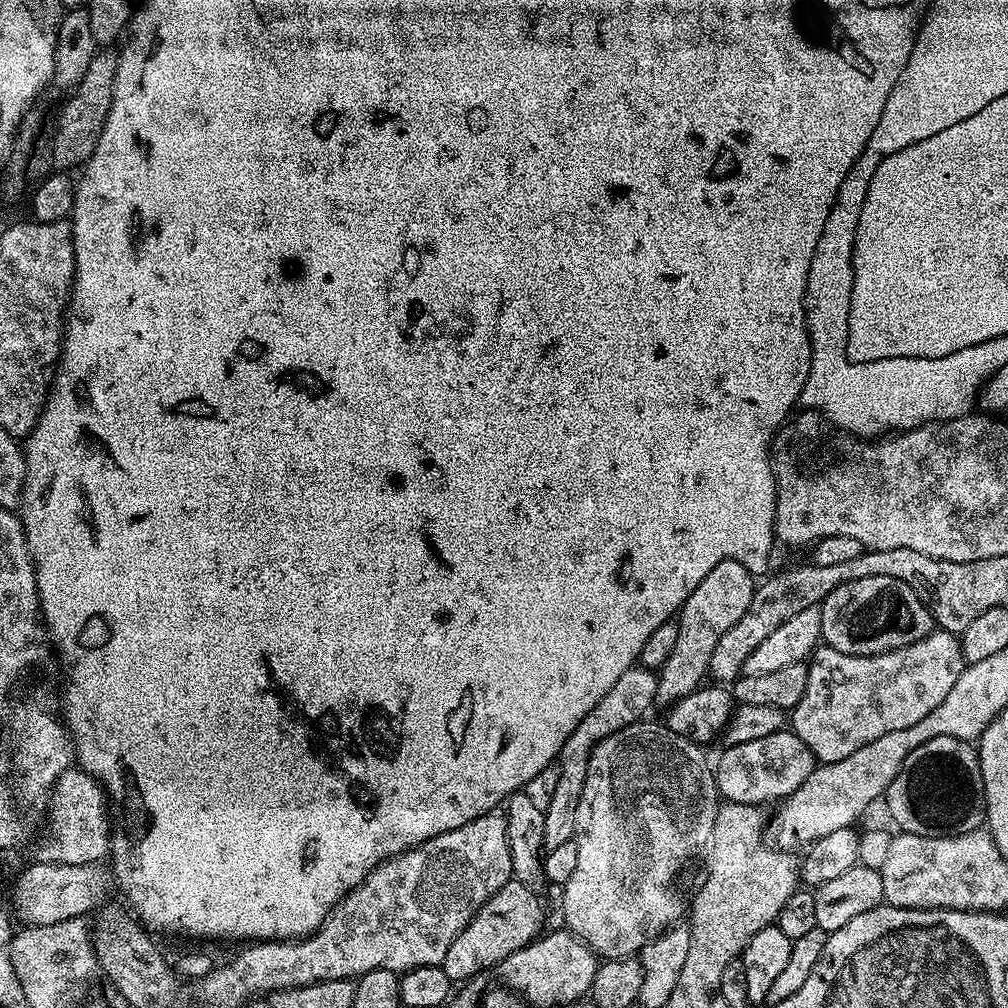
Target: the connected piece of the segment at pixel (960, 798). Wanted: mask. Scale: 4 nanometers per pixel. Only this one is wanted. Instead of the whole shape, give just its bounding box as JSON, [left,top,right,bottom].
[886,736,986,836]

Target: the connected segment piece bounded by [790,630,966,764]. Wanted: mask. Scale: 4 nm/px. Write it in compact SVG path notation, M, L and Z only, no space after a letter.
M933 630L929 636L922 638L918 642L907 644L882 654L874 654L873 656L842 654L838 650L827 646L817 647L816 651L812 653L808 664L806 694L802 694L802 702L798 702L798 706L791 709L790 712L791 731L795 732L798 738L802 738L802 742L806 742L806 746L812 751L813 756L816 757L820 764L829 764L830 762L838 762L842 758L850 758L850 754L854 754L854 750L862 750L862 746L866 746L866 742L874 742L878 738L882 738L882 734L894 734L894 730L906 730L906 726L914 726L914 722L919 722L921 718L926 718L926 714L930 714L930 710L934 710L934 706L938 706L938 702L942 702L942 698L946 698L946 694L950 694L950 690L954 687L954 682L958 682L958 678L964 673L965 667L964 655L960 649L957 633L943 630Z

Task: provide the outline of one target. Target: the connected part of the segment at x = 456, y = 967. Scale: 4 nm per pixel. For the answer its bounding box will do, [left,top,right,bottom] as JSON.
[444,878,544,982]

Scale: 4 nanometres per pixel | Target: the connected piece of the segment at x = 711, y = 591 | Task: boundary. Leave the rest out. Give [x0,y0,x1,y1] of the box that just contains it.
[656,560,757,706]

